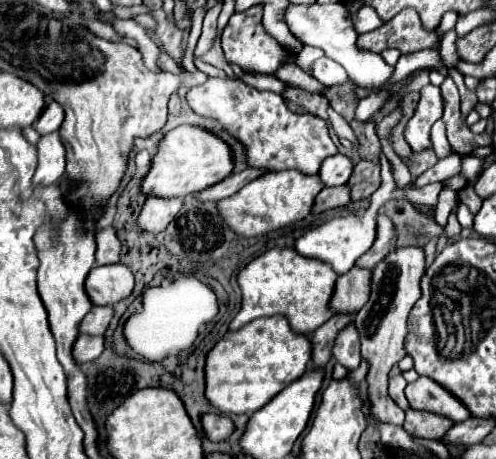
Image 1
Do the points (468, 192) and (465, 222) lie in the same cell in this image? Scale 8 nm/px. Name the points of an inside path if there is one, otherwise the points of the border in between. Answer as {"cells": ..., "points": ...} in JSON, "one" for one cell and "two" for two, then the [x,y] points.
{"cells":"two","points":[[459,202],[467,205],[471,213],[475,215]]}

